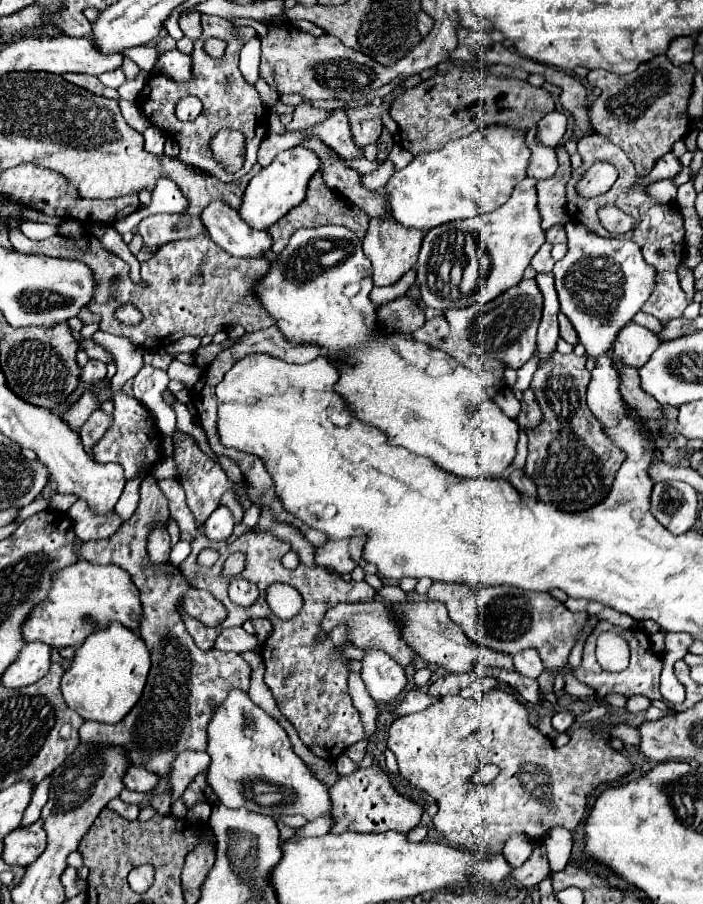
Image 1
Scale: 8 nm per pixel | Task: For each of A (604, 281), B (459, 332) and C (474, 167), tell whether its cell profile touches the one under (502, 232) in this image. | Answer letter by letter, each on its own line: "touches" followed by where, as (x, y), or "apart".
A: apart
B: touches (483, 302)
C: touches (480, 214)

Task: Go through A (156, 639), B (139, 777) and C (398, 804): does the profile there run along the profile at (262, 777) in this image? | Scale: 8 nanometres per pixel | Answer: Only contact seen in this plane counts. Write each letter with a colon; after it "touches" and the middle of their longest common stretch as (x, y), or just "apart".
A: touches (215, 710)
B: apart
C: touches (330, 800)

